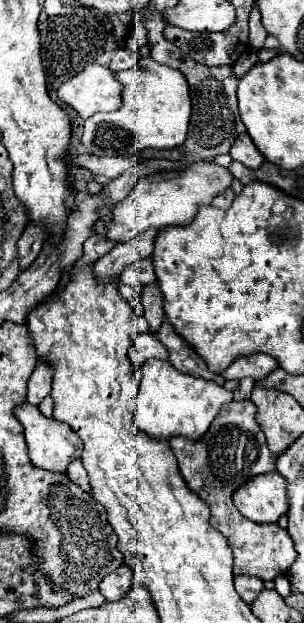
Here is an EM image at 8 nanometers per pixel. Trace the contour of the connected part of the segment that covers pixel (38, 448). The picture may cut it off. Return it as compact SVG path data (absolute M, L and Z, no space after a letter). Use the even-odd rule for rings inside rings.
M22 403L18 405L16 409L16 417L18 421L22 423L24 427L24 433L26 433L26 443L28 443L28 449L30 449L30 459L36 467L40 469L48 469L48 471L56 471L56 473L66 473L68 465L76 459L80 459L82 455L82 439L68 427L68 425L62 425L58 421L52 421L52 419L46 419L40 409L34 409L30 407L28 403Z

